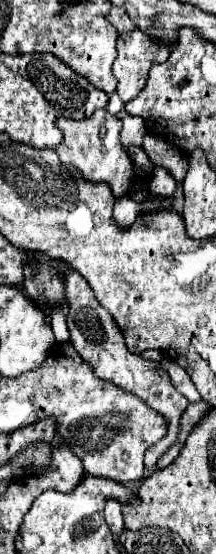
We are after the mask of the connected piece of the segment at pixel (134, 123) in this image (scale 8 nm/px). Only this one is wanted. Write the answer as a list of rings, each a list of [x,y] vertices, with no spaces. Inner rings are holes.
[[[120,110],[118,118],[120,118],[122,124],[124,124],[124,128],[122,128],[122,132],[120,132],[122,144],[124,144],[124,146],[128,146],[128,144],[138,144],[138,146],[140,146],[144,134],[146,134],[144,120],[138,118],[138,116],[130,116],[130,114],[126,114],[124,110]]]

